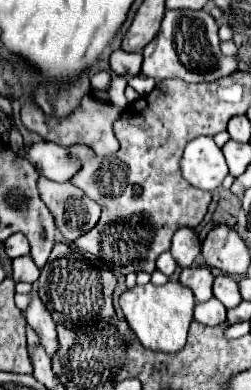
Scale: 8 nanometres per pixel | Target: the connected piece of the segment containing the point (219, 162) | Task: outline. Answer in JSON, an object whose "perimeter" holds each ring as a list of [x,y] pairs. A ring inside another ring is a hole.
{"perimeter":[[[196,137],[186,145],[182,175],[190,181],[190,185],[210,193],[222,185],[228,175],[228,165],[212,137]]]}

